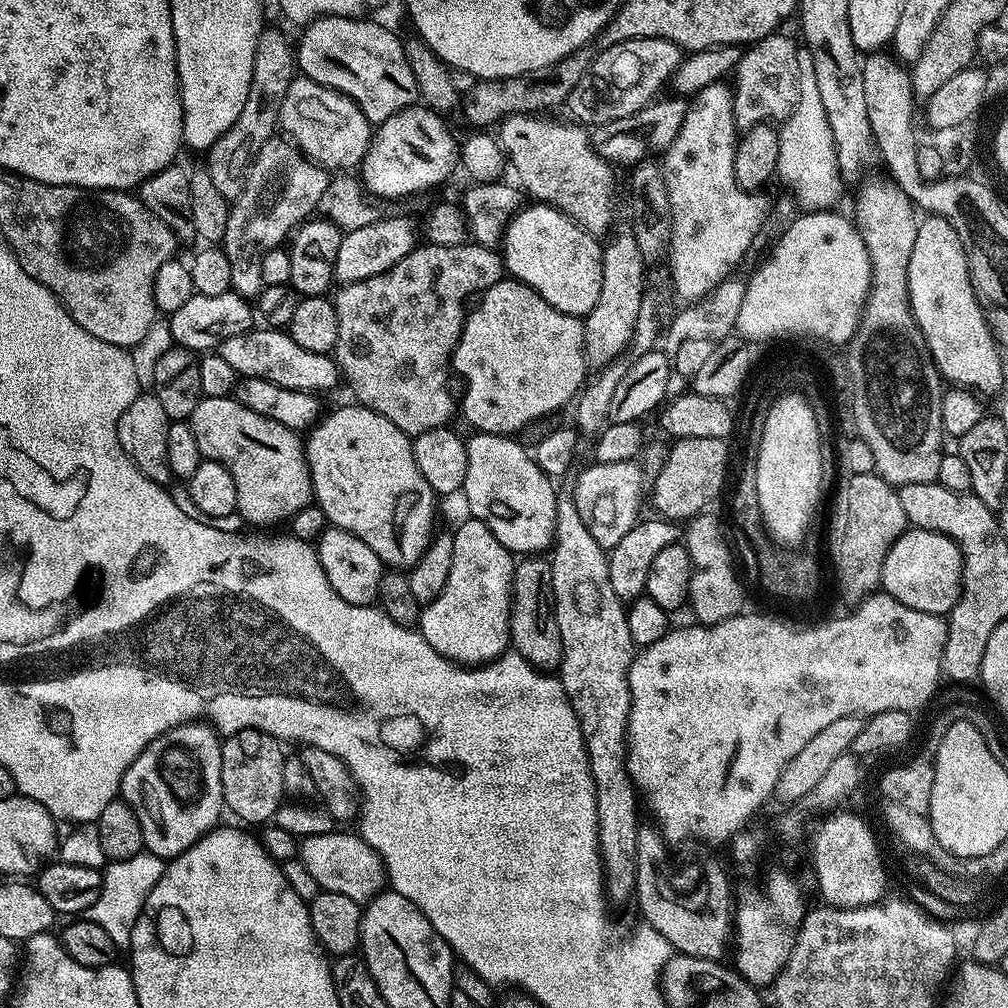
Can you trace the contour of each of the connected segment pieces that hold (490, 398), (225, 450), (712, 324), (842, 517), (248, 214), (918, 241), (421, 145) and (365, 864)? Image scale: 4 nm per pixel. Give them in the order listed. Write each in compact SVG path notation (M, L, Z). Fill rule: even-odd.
M505 278L499 280L494 286L483 289L480 301L476 304L476 309L469 311L464 318L464 329L456 343L456 349L452 352L451 371L456 372L464 379L464 397L459 397L458 408L464 411L464 416L473 424L476 432L492 432L495 436L505 434L516 434L519 428L524 428L527 424L532 424L535 420L540 420L543 416L548 416L551 412L559 410L563 404L571 405L575 401L579 391L586 383L586 377L589 375L590 361L588 353L585 351L584 345L584 322L581 317L571 316L562 310L558 310L554 306L550 306L550 302L546 302L546 298L542 298L530 286L526 286L520 280Z
M232 396L203 397L198 406L194 406L190 423L201 457L218 462L230 470L238 490L236 510L239 519L244 519L248 524L274 524L278 520L288 522L294 514L298 514L298 510L313 503L312 475L308 469L306 444L301 437L300 440L296 437L299 435L293 429L282 426L282 422L274 422L274 418L266 418L266 414L254 414L254 410L242 406L242 402Z
M736 279L723 280L717 288L712 292L707 292L699 300L685 303L684 309L677 316L675 313L667 321L666 335L662 340L663 351L672 358L680 356L680 364L688 371L688 374L694 374L713 350L733 335L738 310L742 310L742 298L746 285L743 279L741 281Z
M860 470L848 480L844 492L836 496L836 513L832 516L832 533L828 536L828 548L832 551L832 568L836 571L836 584L840 587L840 596L848 603L855 606L860 601L871 596L881 587L882 566L886 562L886 554L890 554L890 546L898 542L898 538L908 531L910 525L902 510L902 498L893 485L886 483L875 471Z
M270 139L258 150L248 168L246 186L231 205L222 241L226 258L230 258L233 292L245 298L259 297L266 286L263 282L264 256L270 249L281 247L294 230L319 209L329 179L325 169L313 164L283 139Z
M928 214L919 221L908 267L908 302L912 307L912 317L916 319L916 325L924 336L924 344L932 356L932 361L936 363L936 369L949 385L959 386L976 394L985 394L984 392L996 394L1005 387L1004 364L1000 361L1002 349L985 309L972 288L966 254L962 250L962 238L954 234L954 226L950 226L950 222L946 222L941 216Z
M427 106L402 109L375 129L362 161L362 180L376 198L408 196L446 179L458 164L458 140L444 125L445 117Z
M333 830L301 839L298 844L298 859L306 866L314 882L325 892L346 894L355 904L365 905L379 892L385 891L386 873L380 856L355 831Z

